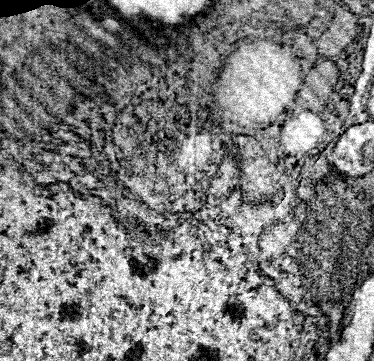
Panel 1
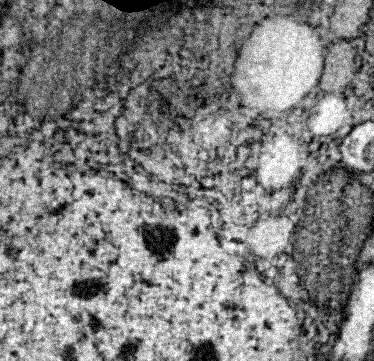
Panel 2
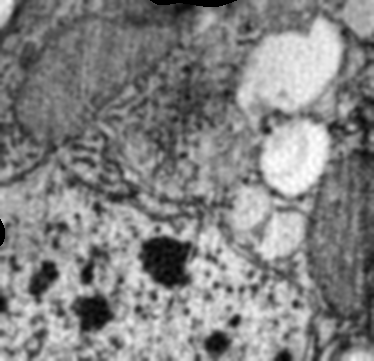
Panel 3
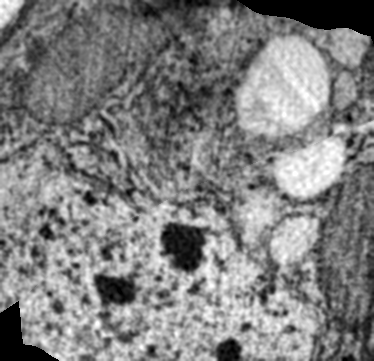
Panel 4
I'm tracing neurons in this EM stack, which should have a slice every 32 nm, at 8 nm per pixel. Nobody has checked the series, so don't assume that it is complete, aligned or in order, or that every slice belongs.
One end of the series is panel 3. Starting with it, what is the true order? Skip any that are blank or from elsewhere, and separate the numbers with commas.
3, 4, 2, 1

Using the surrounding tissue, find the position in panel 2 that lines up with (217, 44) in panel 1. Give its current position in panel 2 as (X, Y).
(237, 25)

